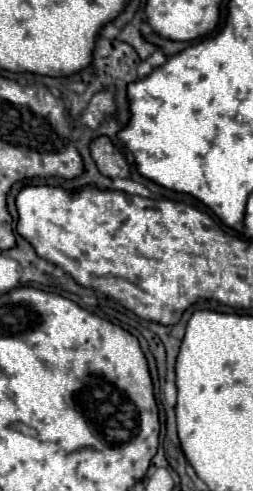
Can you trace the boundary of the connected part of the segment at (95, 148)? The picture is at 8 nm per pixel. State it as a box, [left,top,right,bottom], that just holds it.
[90,136,130,178]

